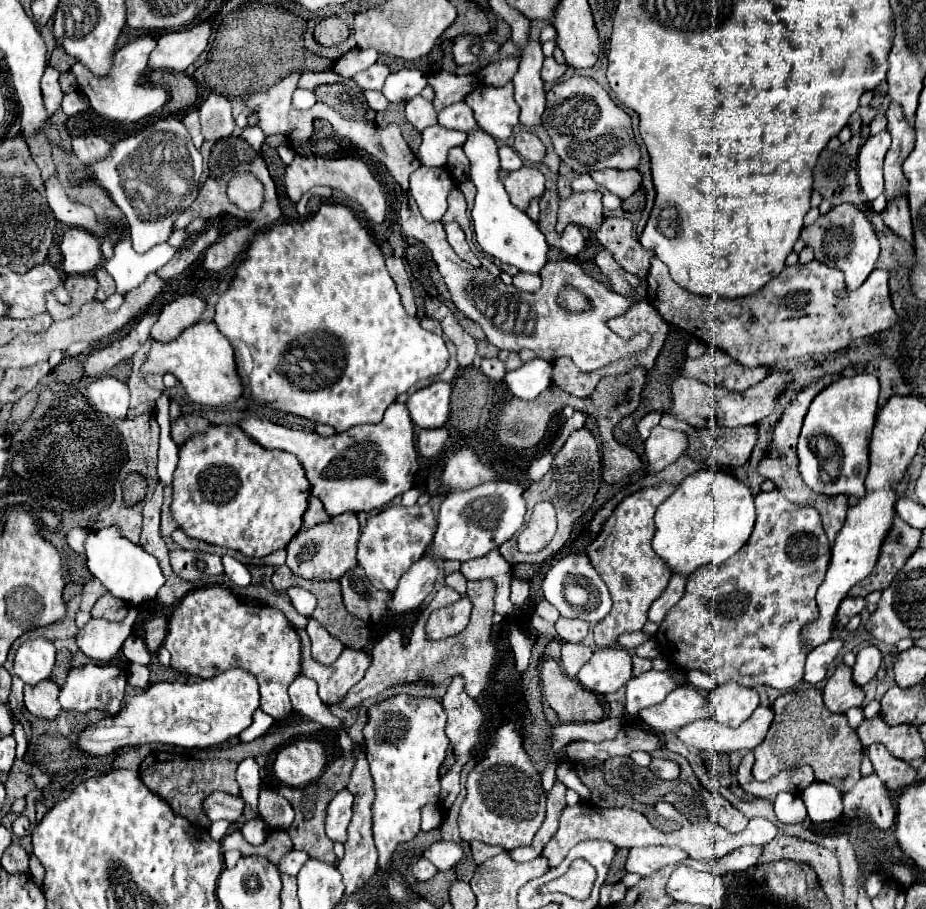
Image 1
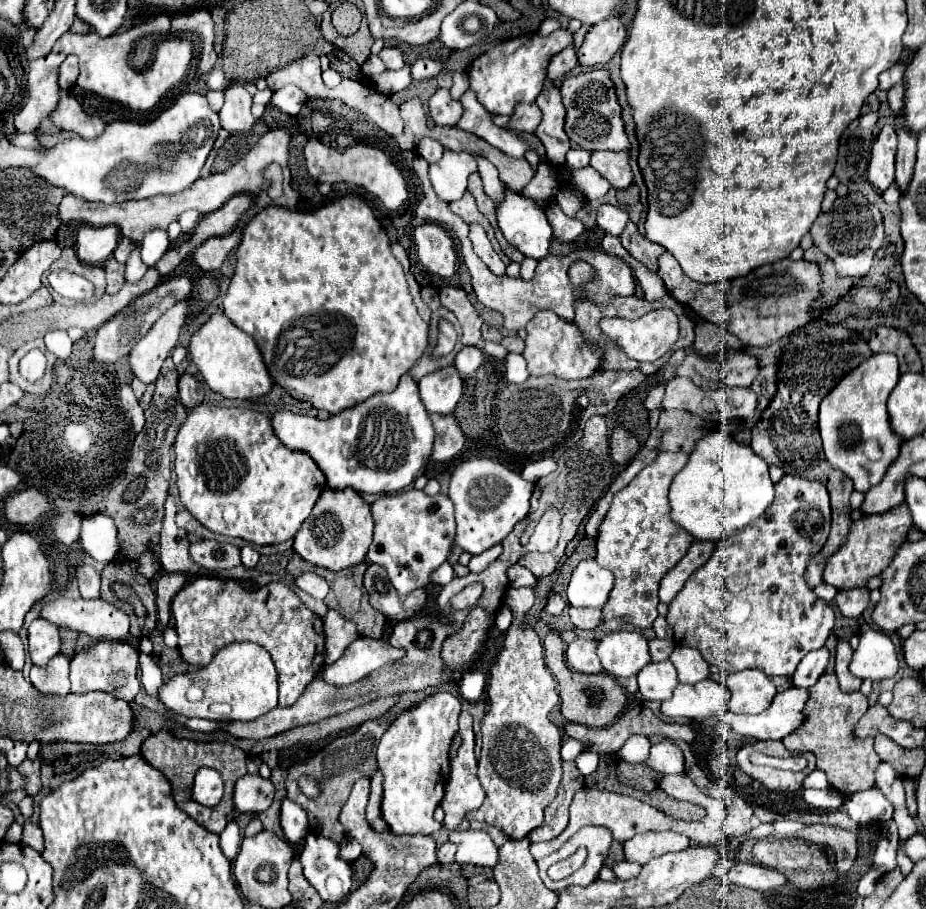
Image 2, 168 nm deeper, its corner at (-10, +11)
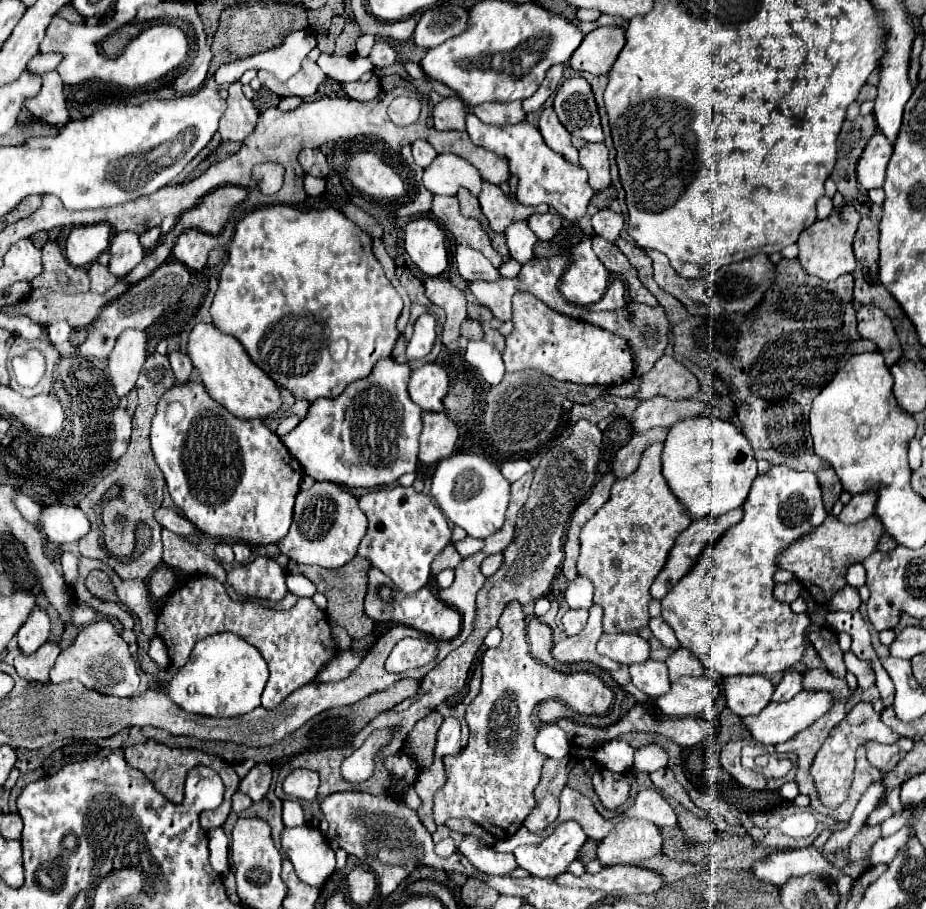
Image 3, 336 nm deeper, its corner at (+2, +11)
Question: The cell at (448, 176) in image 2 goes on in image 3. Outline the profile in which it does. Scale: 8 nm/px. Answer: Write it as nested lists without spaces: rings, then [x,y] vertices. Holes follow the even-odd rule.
[[[452,153],[438,155],[434,159],[434,163],[424,171],[424,185],[434,195],[456,195],[460,187],[468,189],[474,197],[482,191],[478,169]]]

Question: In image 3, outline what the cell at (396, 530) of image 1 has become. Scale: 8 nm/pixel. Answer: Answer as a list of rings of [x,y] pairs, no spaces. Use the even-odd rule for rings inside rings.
[[[402,485],[368,491],[358,501],[368,517],[368,531],[358,547],[358,555],[368,557],[372,567],[386,573],[404,593],[416,593],[422,589],[430,577],[430,563],[452,537],[452,529],[440,507],[430,495],[416,493],[412,487]]]

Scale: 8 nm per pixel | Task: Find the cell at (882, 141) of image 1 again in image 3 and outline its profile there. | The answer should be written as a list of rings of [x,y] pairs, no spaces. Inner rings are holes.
[[[876,131],[872,135],[872,139],[866,143],[862,157],[858,161],[858,167],[856,167],[858,181],[866,189],[874,189],[874,187],[884,185],[886,165],[892,157],[892,151],[894,151],[894,145],[884,137],[882,131]]]

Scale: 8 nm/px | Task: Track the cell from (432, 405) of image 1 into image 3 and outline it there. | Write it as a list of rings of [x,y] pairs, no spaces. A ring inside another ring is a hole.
[[[424,363],[408,383],[410,399],[424,411],[444,411],[442,399],[448,393],[448,375],[438,363]]]

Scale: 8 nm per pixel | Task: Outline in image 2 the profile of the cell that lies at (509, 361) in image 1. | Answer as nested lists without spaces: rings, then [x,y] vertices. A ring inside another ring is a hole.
[[[506,335],[502,339],[502,345],[508,349],[508,351],[514,351],[514,353],[522,353],[524,351],[524,341],[518,337],[518,335]]]

